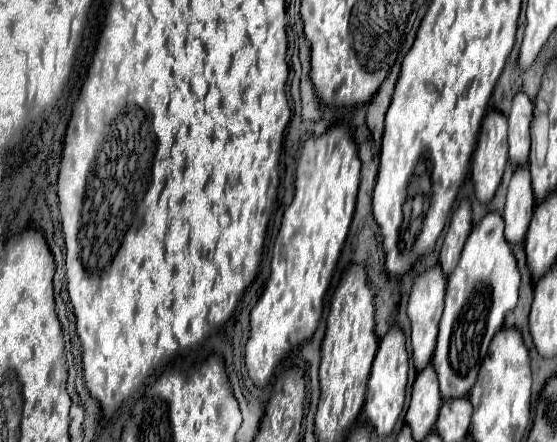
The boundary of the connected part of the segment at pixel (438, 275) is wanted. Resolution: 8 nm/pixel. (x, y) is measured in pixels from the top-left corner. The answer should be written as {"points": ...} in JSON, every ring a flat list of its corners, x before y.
{"points":[[435,265,435,267,427,269,425,273,421,273,413,281,413,287,411,287,407,315,409,315,409,321,411,321,411,347,413,347,413,363,415,363,417,371,421,371,431,361,431,357,433,357,435,339,437,339,437,325,439,325,441,311,443,311,445,283,447,283,447,277,443,275,441,267]]}

